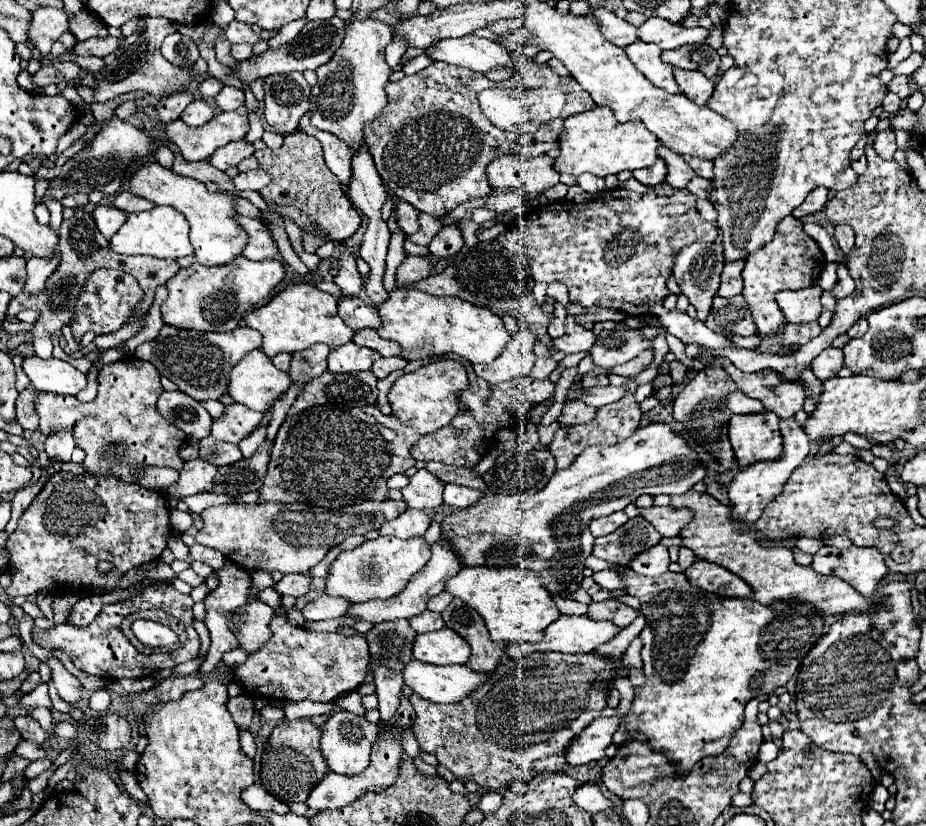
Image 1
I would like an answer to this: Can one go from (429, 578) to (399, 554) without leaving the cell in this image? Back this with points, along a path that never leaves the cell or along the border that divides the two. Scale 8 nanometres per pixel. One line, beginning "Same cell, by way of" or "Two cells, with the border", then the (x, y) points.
Two cells, with the border (353, 604), (373, 600), (386, 600), (399, 595), (406, 588), (409, 580), (418, 571), (423, 570), (426, 563), (430, 560), (431, 546)

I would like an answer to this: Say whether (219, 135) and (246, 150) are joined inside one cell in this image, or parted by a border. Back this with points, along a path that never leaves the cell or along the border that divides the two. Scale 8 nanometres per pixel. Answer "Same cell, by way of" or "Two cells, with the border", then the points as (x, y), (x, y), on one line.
Two cells, with the border (208, 161), (209, 158), (220, 147), (224, 147), (224, 145), (232, 143), (232, 141), (239, 141), (240, 139), (244, 138)

